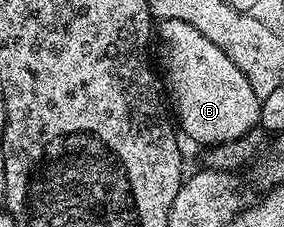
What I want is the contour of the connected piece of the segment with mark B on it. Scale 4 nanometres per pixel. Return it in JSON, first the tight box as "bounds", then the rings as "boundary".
{"bounds":[156,20,256,146],"boundary":[[[179,20],[161,21],[156,28],[156,40],[162,43],[162,68],[166,71],[164,88],[168,93],[168,104],[181,131],[191,135],[199,146],[213,146],[224,144],[227,140],[236,140],[255,127],[256,97],[252,86],[248,86],[248,78],[244,78],[240,66],[236,66],[236,62],[232,62],[232,58],[228,58],[220,46],[208,42],[208,38],[204,38],[196,26],[188,26],[188,22]]]}

